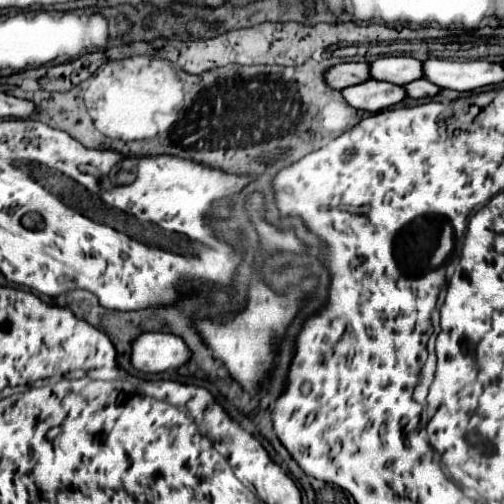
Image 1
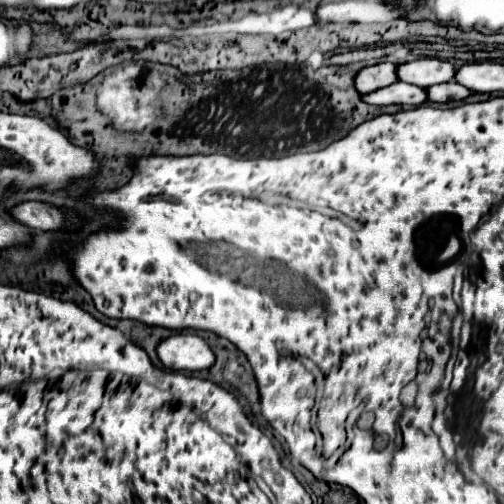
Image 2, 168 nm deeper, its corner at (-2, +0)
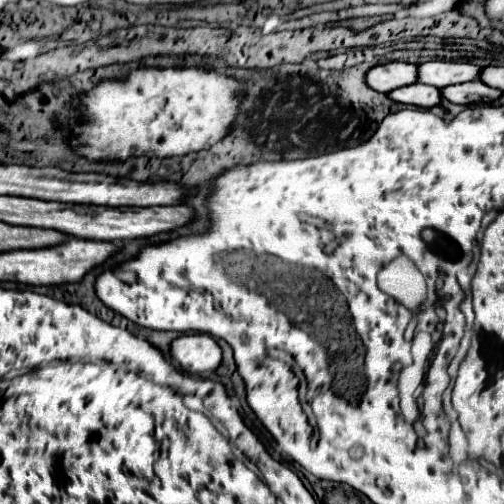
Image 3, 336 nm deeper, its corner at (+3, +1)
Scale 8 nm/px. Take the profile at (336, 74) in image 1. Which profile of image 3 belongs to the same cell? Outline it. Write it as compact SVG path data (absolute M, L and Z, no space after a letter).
M401 61L375 65L365 73L365 83L379 93L389 93L401 85L411 85L415 81L417 81L417 67Z

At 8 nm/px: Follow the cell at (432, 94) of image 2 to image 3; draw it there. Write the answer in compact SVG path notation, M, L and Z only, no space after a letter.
M481 81L461 83L461 85L449 85L449 89L441 89L441 97L451 103L471 105L471 103L491 103L493 99L501 97L503 91L483 85Z

